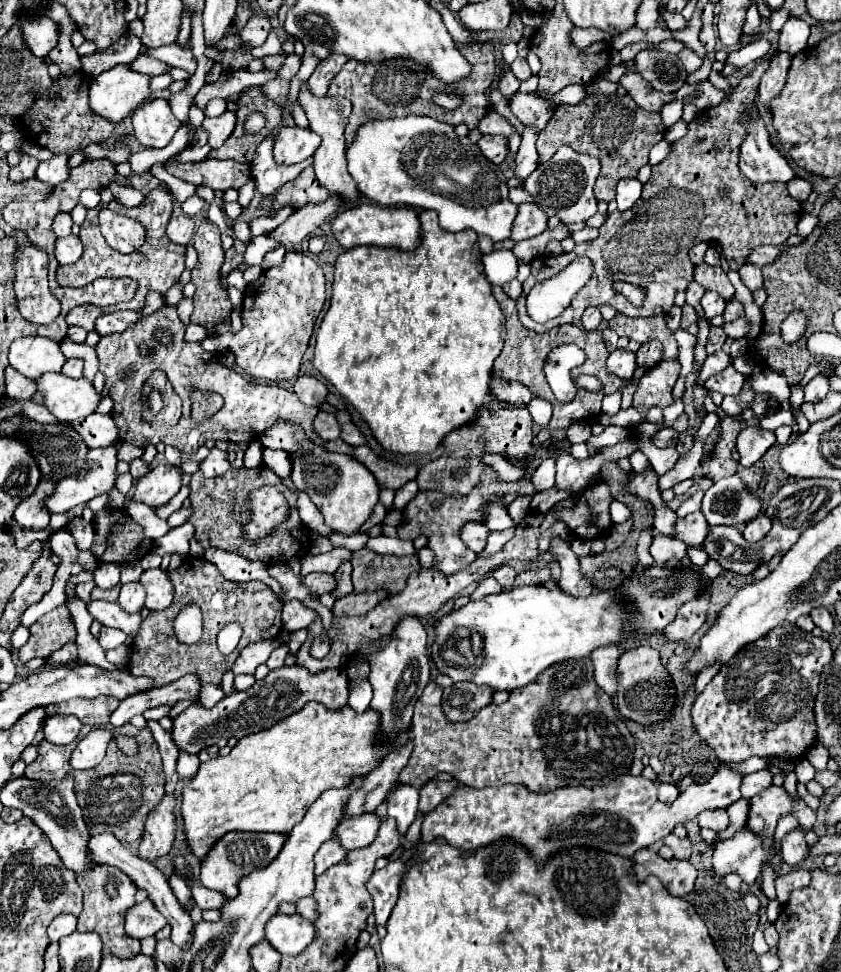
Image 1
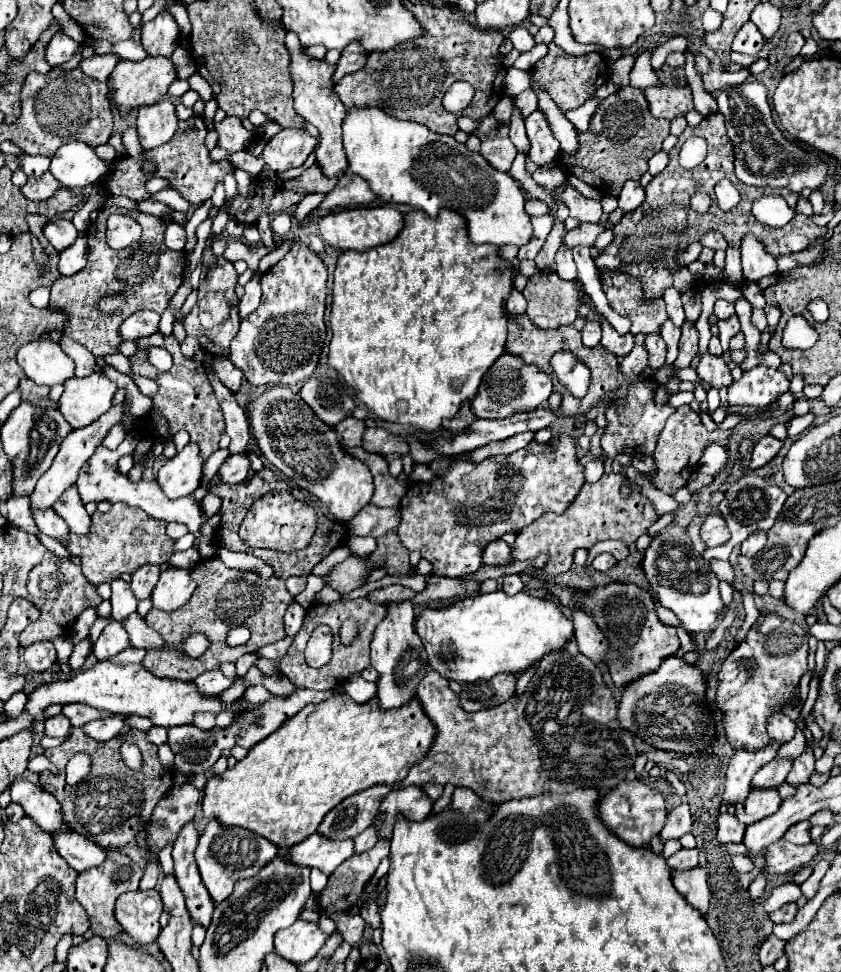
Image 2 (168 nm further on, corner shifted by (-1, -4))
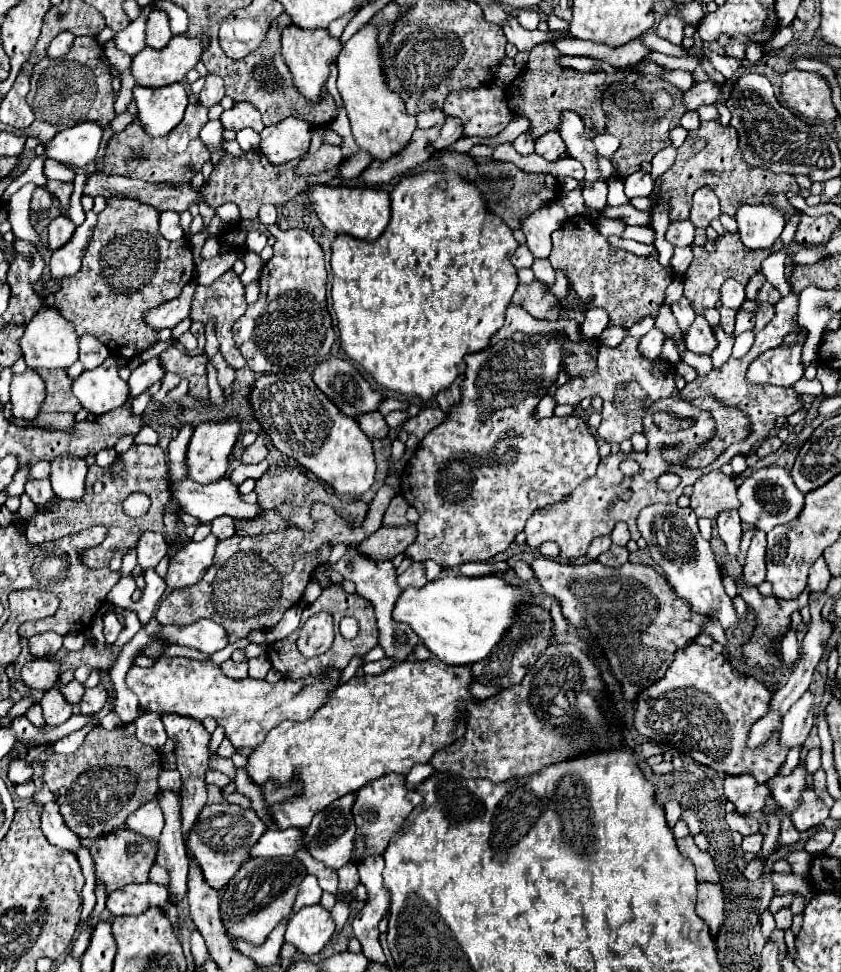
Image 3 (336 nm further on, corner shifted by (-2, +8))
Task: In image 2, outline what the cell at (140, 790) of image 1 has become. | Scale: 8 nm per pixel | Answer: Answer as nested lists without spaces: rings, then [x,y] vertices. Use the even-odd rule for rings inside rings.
[[[74,728],[72,736],[58,748],[46,750],[46,758],[54,764],[54,770],[46,770],[40,774],[40,784],[46,792],[50,792],[62,808],[62,820],[66,820],[68,828],[86,836],[90,842],[110,850],[110,848],[122,848],[130,840],[134,840],[136,832],[140,832],[150,816],[158,800],[172,788],[172,774],[160,764],[156,746],[148,742],[146,732],[130,730],[126,736],[112,738],[108,742],[96,742],[88,738],[82,728]],[[132,742],[142,752],[142,770],[136,772],[128,768],[120,754],[120,744]],[[84,752],[90,756],[90,774],[78,782],[76,786],[68,786],[66,776],[66,762],[78,754]]]

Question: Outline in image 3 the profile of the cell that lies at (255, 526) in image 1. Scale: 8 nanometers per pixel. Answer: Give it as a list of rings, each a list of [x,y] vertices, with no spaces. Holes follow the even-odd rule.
[[[381,486],[377,496],[369,504],[363,524],[357,526],[347,526],[347,522],[339,518],[331,506],[313,502],[311,504],[311,516],[315,518],[313,532],[303,532],[299,528],[290,526],[259,538],[231,536],[223,542],[217,542],[215,558],[207,574],[195,586],[179,588],[171,592],[167,598],[163,598],[155,610],[155,618],[159,622],[195,622],[199,618],[211,618],[227,630],[229,644],[249,636],[253,630],[265,630],[265,628],[271,630],[281,620],[283,612],[301,600],[303,590],[311,580],[311,570],[319,566],[315,558],[303,560],[303,554],[313,556],[313,552],[325,542],[329,542],[331,546],[339,542],[359,544],[361,540],[379,530],[381,518],[395,494],[397,494],[395,488]]]

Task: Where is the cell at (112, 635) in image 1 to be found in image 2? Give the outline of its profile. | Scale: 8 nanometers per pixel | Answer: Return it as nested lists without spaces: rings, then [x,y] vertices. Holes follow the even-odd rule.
[[[114,622],[114,624],[108,624],[108,626],[102,630],[98,642],[96,642],[94,648],[92,648],[92,654],[94,654],[98,660],[110,660],[112,656],[120,654],[120,652],[126,650],[128,646],[130,646],[130,642],[128,642],[126,630],[122,628],[120,622]]]

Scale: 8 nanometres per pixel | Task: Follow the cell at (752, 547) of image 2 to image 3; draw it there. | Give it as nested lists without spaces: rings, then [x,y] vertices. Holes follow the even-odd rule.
[[[757,530],[751,538],[751,546],[743,566],[743,578],[751,586],[759,586],[765,580],[765,550],[767,550],[765,532]]]

